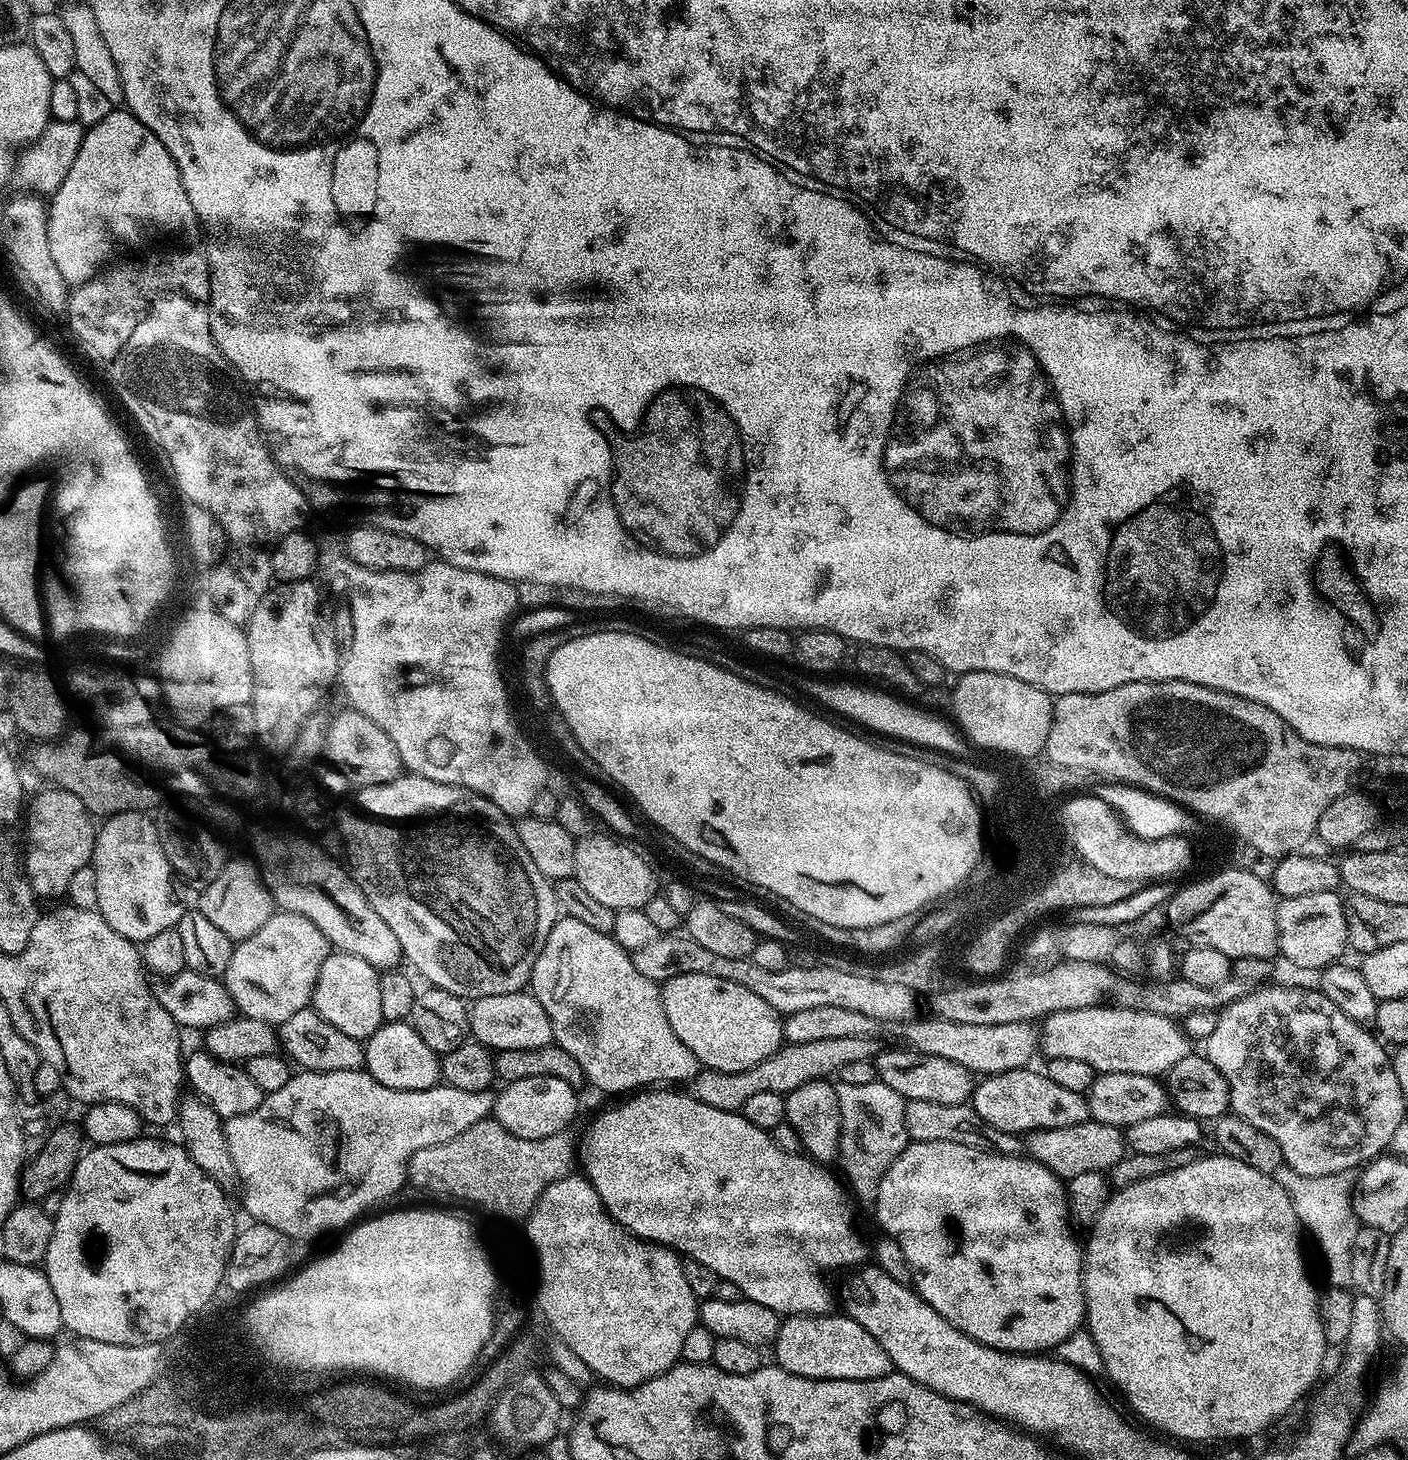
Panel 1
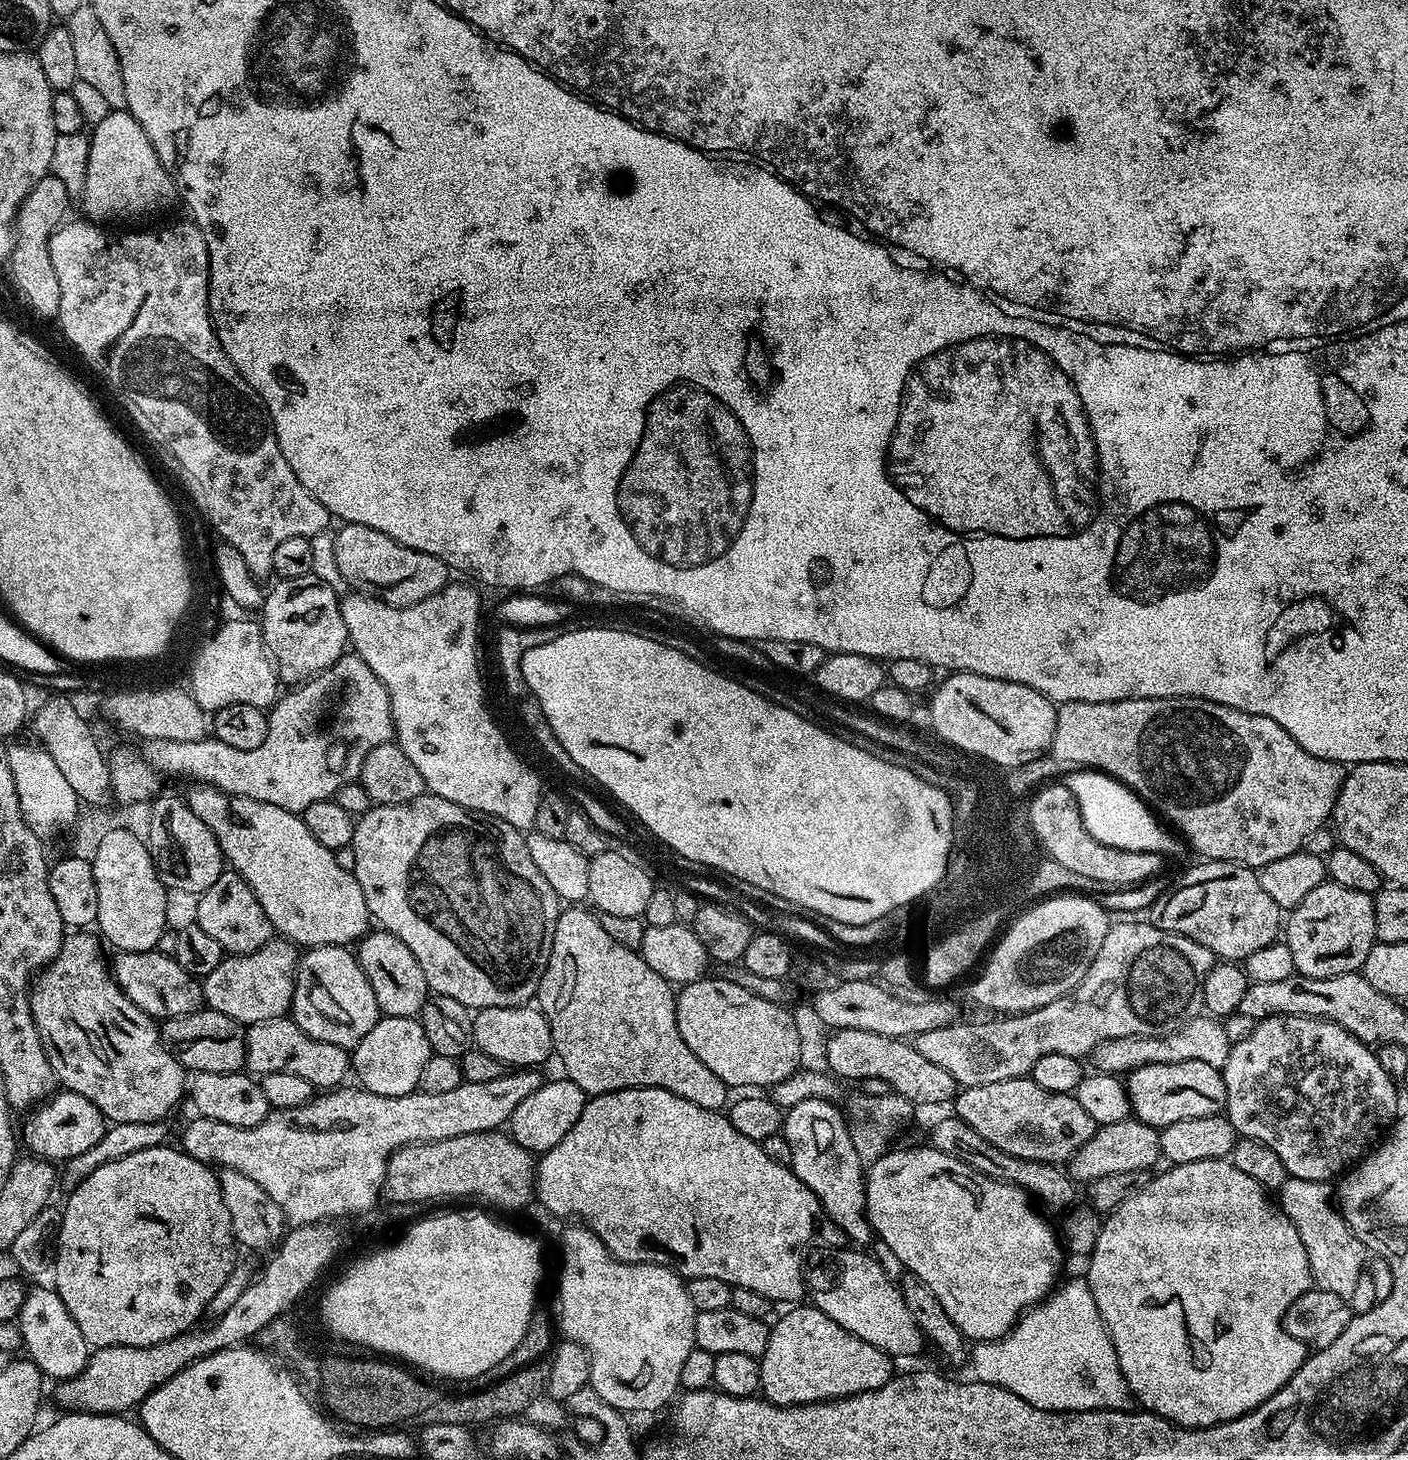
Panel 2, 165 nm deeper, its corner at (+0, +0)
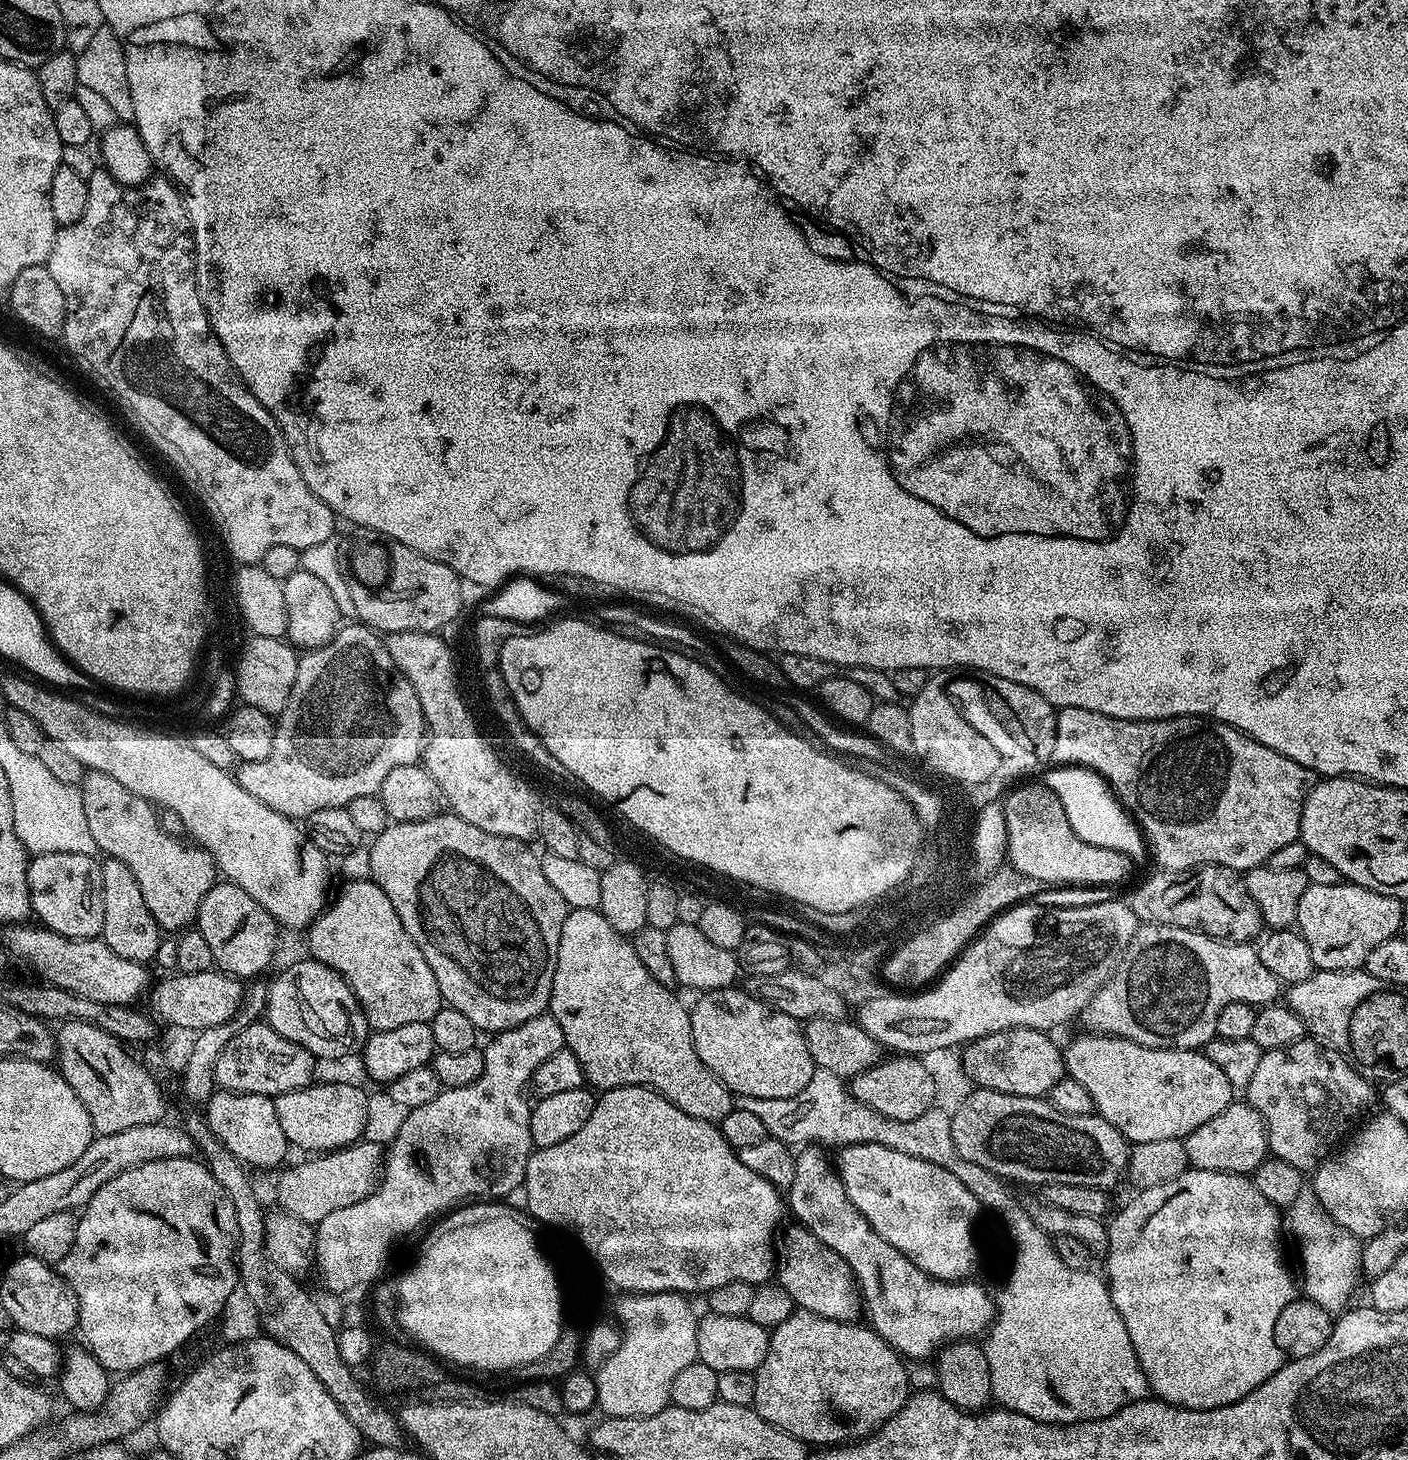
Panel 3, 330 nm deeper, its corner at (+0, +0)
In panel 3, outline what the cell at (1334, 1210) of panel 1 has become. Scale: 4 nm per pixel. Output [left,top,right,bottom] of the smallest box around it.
[1286,1186,1364,1314]

